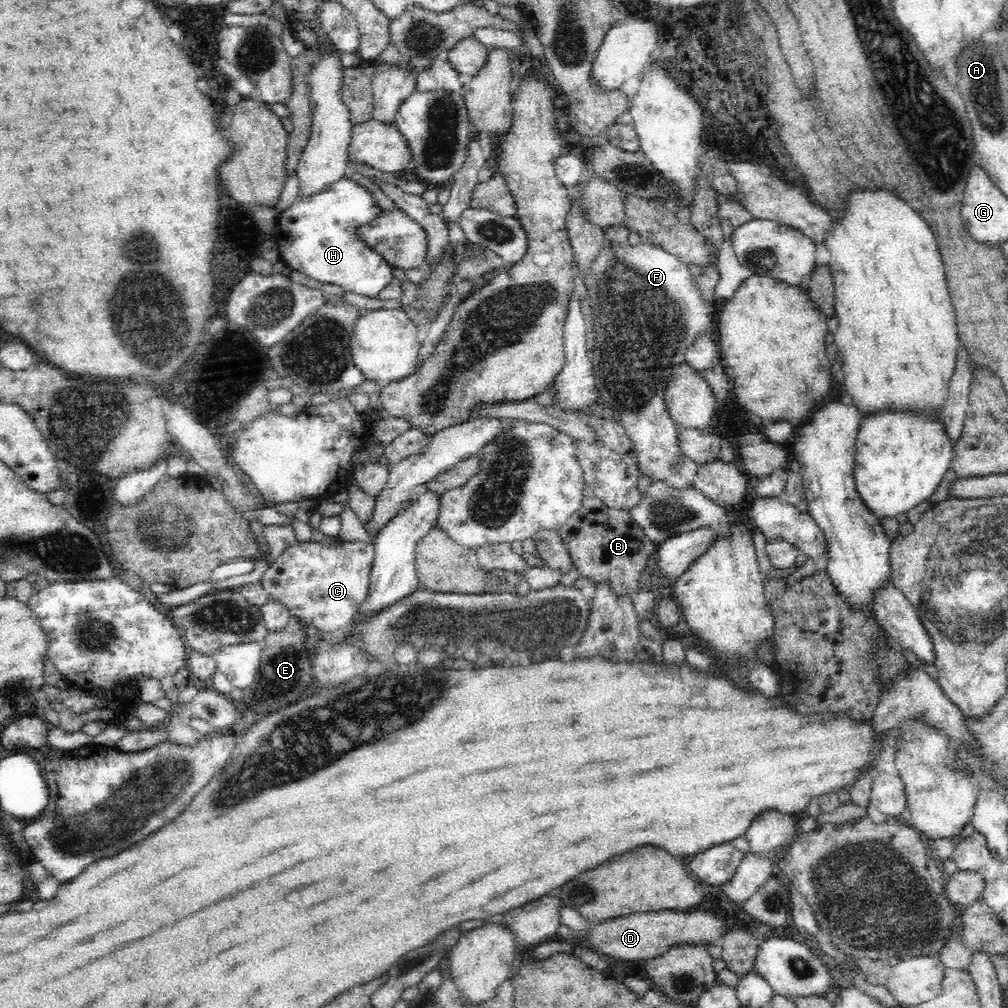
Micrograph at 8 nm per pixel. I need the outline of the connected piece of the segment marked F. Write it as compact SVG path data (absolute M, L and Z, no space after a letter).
M606 236L601 240L601 247L597 250L595 257L587 264L587 271L583 275L585 286L587 287L587 303L594 308L596 316L594 316L594 326L596 326L596 352L594 352L593 376L597 386L597 391L600 398L604 401L604 405L612 406L614 411L614 418L623 426L629 438L634 442L634 454L640 464L640 474L649 476L652 481L656 479L666 479L670 485L674 487L685 487L687 484L692 485L693 476L696 469L699 467L693 460L686 458L678 446L678 431L674 419L670 417L670 411L666 407L666 399L664 399L667 380L670 378L673 369L685 362L685 352L687 348L693 343L694 338L700 332L708 332L712 326L712 314L715 312L713 304L708 300L703 300L700 290L698 290L694 277L688 269L688 264L680 261L676 255L666 251L660 245L652 244L648 241L635 239L634 237L627 238L626 241L620 243L612 243L612 239L606 239Z

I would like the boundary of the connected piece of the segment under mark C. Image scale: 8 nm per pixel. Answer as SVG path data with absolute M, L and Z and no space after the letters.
M342 541L340 544L301 542L286 548L262 574L261 584L269 597L288 607L291 616L301 618L314 631L327 635L346 628L353 622L357 608L368 594L374 545L364 541Z

